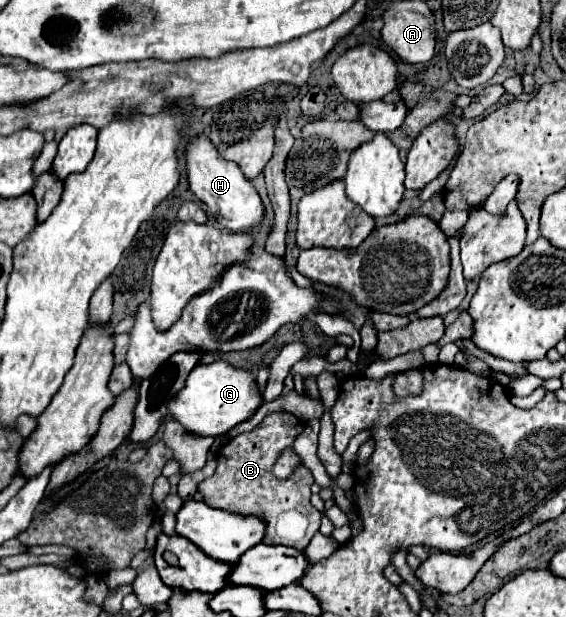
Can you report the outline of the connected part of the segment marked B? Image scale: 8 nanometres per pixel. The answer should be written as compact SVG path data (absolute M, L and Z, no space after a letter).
M275 411L269 413L255 429L237 435L229 443L225 443L217 455L217 471L199 485L199 491L205 497L205 503L215 509L239 513L239 515L259 515L267 521L267 535L263 543L267 545L289 545L303 551L311 537L319 529L321 513L309 503L313 475L301 465L293 477L281 481L271 473L271 465L277 455L293 447L295 437L303 429L303 421L293 413Z

